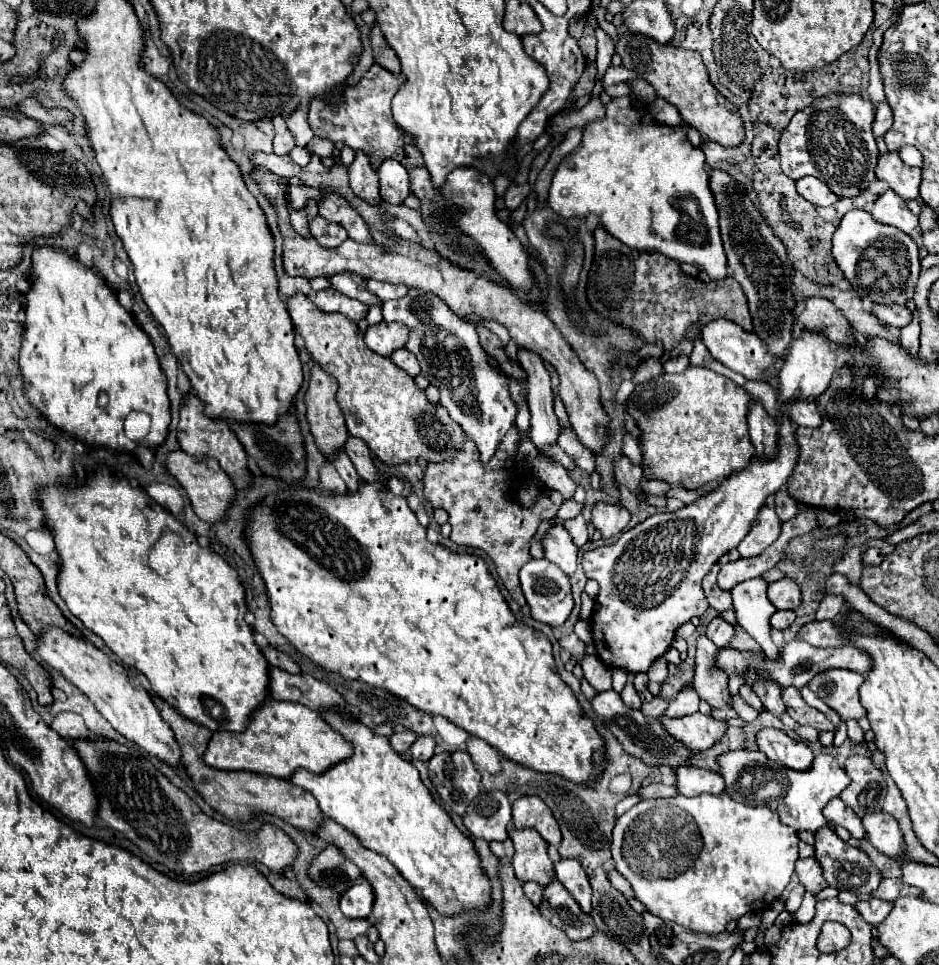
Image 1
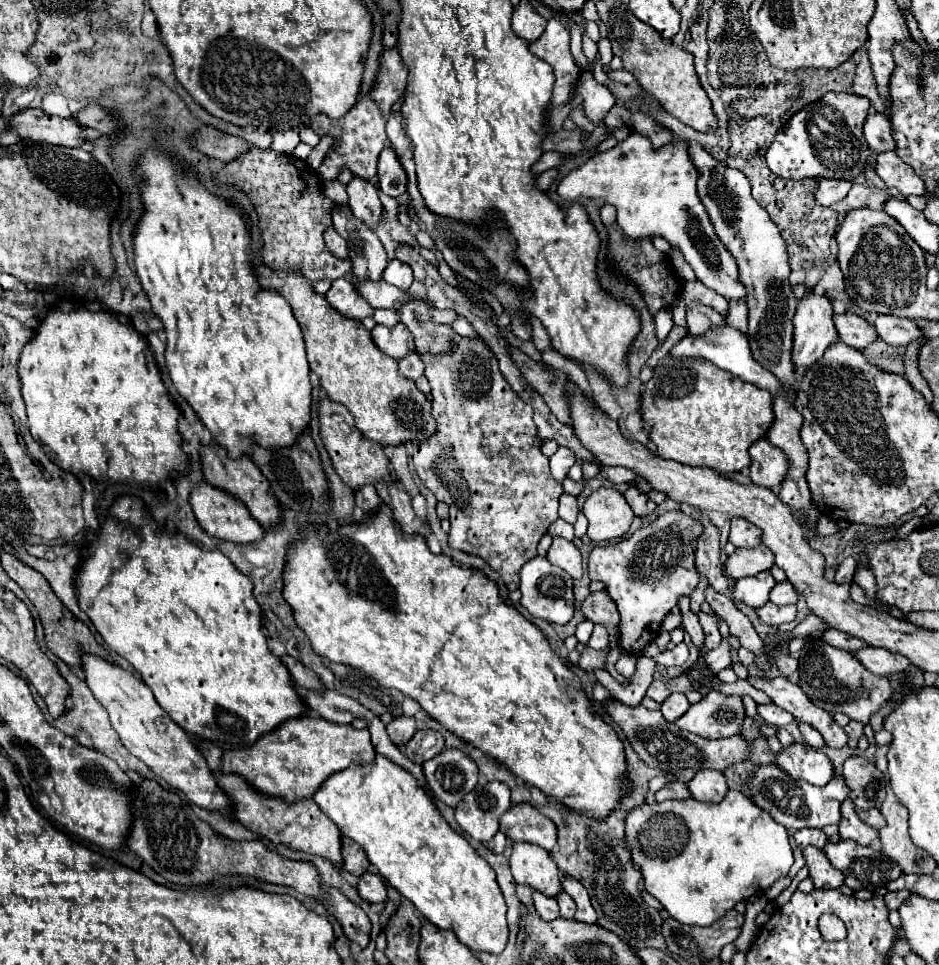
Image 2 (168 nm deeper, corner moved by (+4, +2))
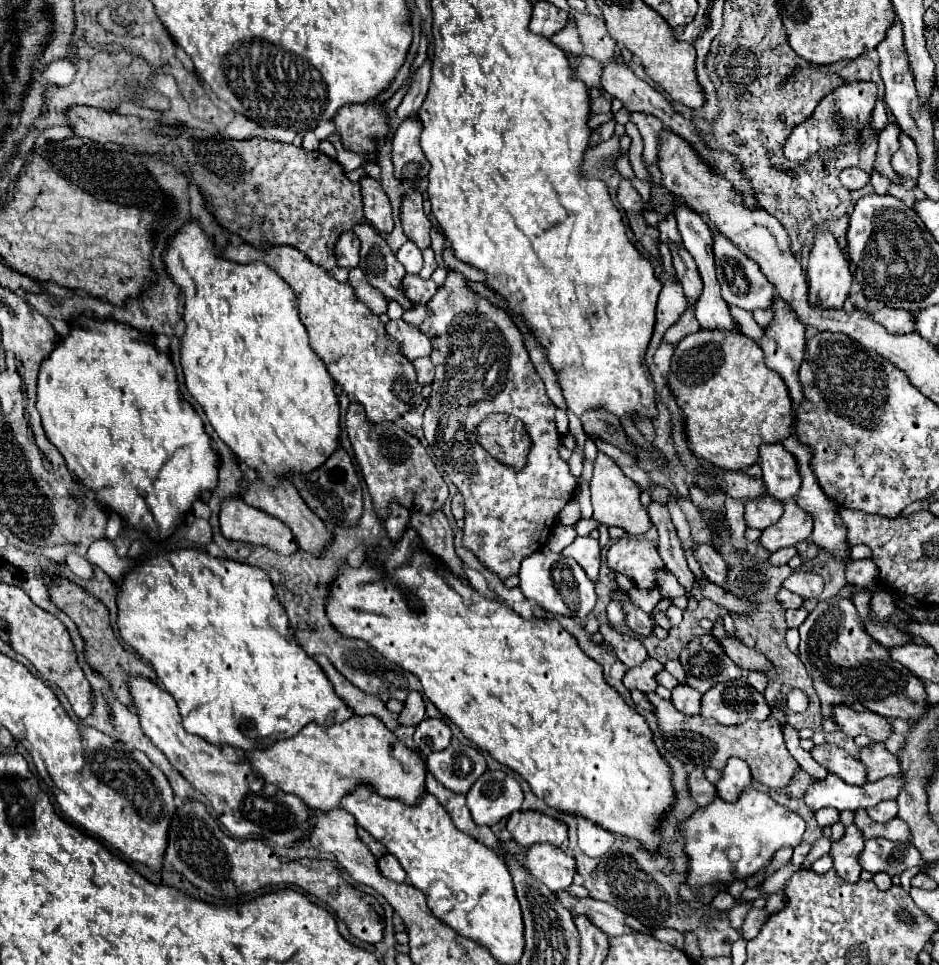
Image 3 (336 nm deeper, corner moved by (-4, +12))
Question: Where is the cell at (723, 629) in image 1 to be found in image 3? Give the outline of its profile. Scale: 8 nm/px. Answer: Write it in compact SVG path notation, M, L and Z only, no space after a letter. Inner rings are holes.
M703 634L689 642L681 652L679 662L687 672L687 684L701 694L719 682L731 682L741 676L741 668L731 662L713 634Z

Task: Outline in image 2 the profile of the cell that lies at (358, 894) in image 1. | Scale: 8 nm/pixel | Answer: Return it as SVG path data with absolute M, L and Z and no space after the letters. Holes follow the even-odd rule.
M365 872L361 876L361 882L359 882L357 888L359 888L361 898L371 902L371 904L387 900L387 882L375 872Z

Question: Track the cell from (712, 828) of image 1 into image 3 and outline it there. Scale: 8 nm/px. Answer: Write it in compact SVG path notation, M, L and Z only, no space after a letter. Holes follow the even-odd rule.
M753 786L743 788L739 798L735 802L725 802L721 798L715 798L709 806L697 808L689 818L681 820L677 824L677 834L685 840L685 856L687 856L687 880L685 884L697 892L703 886L715 886L715 884L731 884L733 880L745 880L761 868L769 866L775 860L775 852L781 848L797 848L803 840L805 822L799 818L799 814L789 812L785 806L777 804L769 794L755 790Z

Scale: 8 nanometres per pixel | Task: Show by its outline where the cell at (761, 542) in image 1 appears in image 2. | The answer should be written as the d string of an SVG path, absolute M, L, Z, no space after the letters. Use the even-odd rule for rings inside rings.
M733 518L731 520L731 534L729 540L737 548L747 548L747 546L759 546L761 544L761 530L747 522L745 518Z

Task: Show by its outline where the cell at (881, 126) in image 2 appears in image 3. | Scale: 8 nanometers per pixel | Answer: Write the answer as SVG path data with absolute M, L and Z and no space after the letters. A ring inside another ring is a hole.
M889 122L881 130L881 134L879 134L879 150L877 150L877 166L875 166L881 174L885 174L889 180L893 180L893 184L901 182L901 178L895 174L895 170L889 164L893 152L899 148L899 134L901 134L901 130L893 122Z

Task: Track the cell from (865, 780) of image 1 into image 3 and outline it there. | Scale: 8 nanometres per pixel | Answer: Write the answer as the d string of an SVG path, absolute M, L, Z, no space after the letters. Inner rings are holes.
M871 744L871 746L861 748L859 762L865 766L867 782L877 782L885 776L897 776L899 774L895 754L889 754L883 744Z

